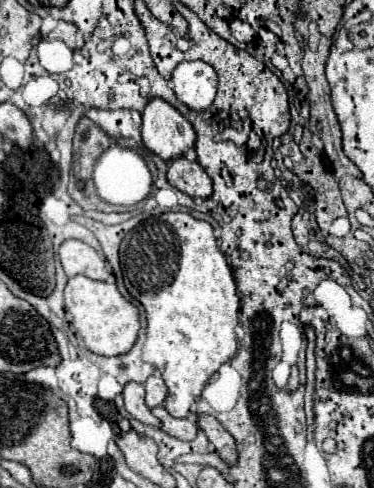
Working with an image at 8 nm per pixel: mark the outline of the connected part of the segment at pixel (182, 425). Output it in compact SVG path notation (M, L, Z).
M153 408L151 410L159 420L161 420L161 424L163 424L163 430L167 432L167 434L171 434L171 436L175 436L175 438L179 438L179 440L193 440L195 436L197 436L197 432L199 432L199 428L197 428L197 422L193 420L193 418L173 418L165 408Z

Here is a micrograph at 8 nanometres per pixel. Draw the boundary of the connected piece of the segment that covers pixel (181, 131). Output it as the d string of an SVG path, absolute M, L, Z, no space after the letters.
M151 98L143 110L143 144L165 162L183 156L195 144L193 126L163 98Z

